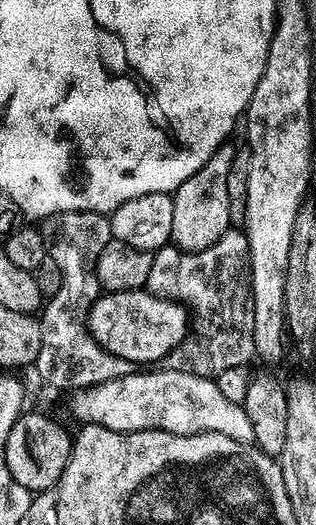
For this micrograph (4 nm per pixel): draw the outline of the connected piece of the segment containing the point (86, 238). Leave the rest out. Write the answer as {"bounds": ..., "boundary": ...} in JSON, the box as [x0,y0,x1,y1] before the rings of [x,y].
{"bounds":[42,210,113,316],"boundary":[[[89,210],[62,212],[43,223],[42,233],[48,246],[48,258],[60,269],[60,287],[52,298],[53,304],[60,310],[67,306],[76,306],[80,316],[87,315],[102,293],[96,265],[102,248],[106,248],[106,244],[113,241],[111,221],[105,215]]]}

